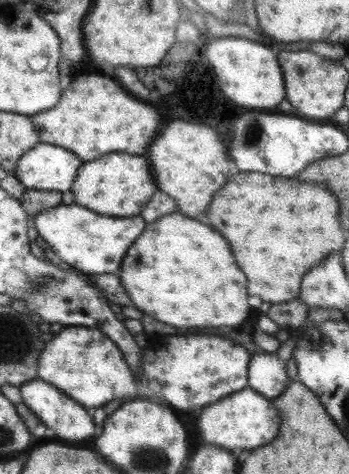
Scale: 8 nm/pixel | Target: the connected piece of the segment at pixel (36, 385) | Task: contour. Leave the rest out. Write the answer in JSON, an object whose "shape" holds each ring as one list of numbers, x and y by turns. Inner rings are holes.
{"shape":[[34,378,18,387,21,402,38,417,38,420,42,422,47,429,50,428,50,430,56,434,56,438,60,438,60,440,64,440,64,442,76,444,76,442,84,442,86,438,92,436,94,424,92,424,90,414,84,410,82,405,74,402,74,400,66,396,61,390,56,389,55,386,41,381,38,378]]}

